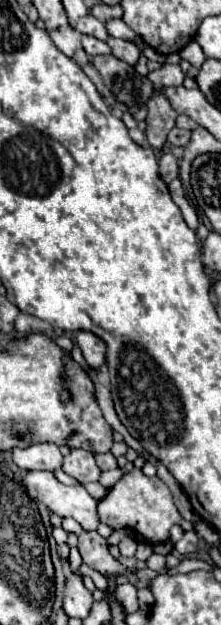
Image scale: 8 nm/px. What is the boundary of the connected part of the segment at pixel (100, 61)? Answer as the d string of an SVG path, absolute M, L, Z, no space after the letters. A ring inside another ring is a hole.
M112 54L92 56L90 60L102 74L104 80L102 98L110 108L136 114L138 108L142 108L148 102L152 94L152 84L148 78L140 76L134 70L134 66L116 60Z

